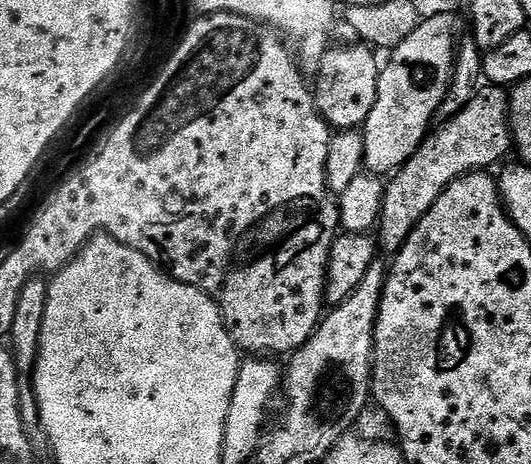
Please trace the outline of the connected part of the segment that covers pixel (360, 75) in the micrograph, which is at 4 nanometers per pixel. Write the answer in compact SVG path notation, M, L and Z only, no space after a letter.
M364 42L352 43L342 48L330 47L315 77L313 99L317 101L319 114L333 130L360 129L371 114L371 106L375 106L375 94L379 90L382 65L379 60L377 64L378 53Z

